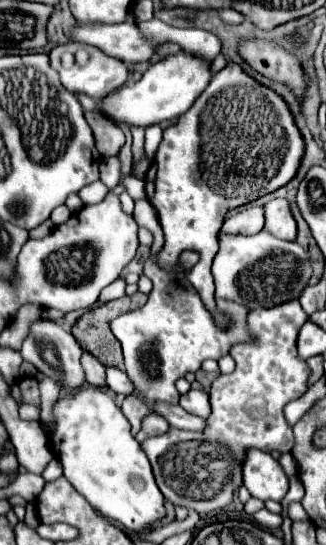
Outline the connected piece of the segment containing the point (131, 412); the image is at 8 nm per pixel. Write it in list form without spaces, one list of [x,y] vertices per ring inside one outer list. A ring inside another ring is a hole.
[[[136,201],[136,209],[134,209],[136,223],[150,229],[154,235],[152,257],[144,263],[144,275],[152,279],[154,289],[148,297],[148,303],[142,309],[124,313],[118,319],[114,319],[110,325],[112,333],[122,343],[126,373],[134,385],[134,391],[126,395],[126,399],[122,401],[122,413],[130,421],[134,435],[142,429],[144,417],[154,413],[150,405],[154,405],[156,401],[178,405],[180,393],[174,383],[180,377],[184,377],[190,371],[198,371],[202,361],[206,359],[220,359],[230,351],[230,345],[234,345],[234,341],[248,341],[246,307],[234,305],[230,301],[222,301],[222,305],[218,305],[218,311],[230,317],[230,325],[228,329],[218,327],[214,321],[214,315],[204,307],[200,295],[196,291],[190,291],[192,285],[188,281],[184,285],[182,279],[168,275],[168,271],[156,265],[156,253],[160,251],[164,241],[162,227],[156,213],[148,201]]]

